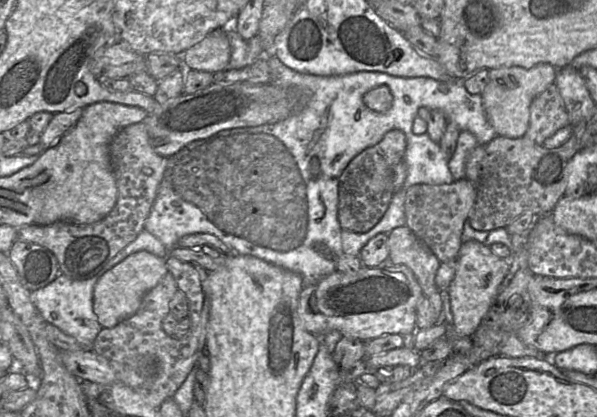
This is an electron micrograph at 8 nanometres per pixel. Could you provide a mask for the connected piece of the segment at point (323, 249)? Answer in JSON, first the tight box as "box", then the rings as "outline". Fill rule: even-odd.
{"box":[30,27,497,348],"outline":[[[228,27],[225,30],[231,46],[228,70],[242,69],[266,58],[272,72],[270,83],[302,91],[307,96],[307,103],[300,110],[277,123],[224,130],[187,144],[176,154],[167,158],[167,167],[146,219],[145,229],[134,241],[115,255],[94,277],[74,280],[60,273],[54,281],[30,293],[32,303],[45,321],[77,339],[83,347],[92,348],[94,340],[102,329],[93,311],[94,287],[103,273],[129,255],[147,251],[157,257],[167,258],[168,251],[178,246],[178,241],[183,236],[209,233],[228,245],[233,253],[257,257],[298,273],[305,284],[314,283],[337,270],[338,260],[343,253],[359,257],[361,249],[370,239],[380,233],[389,234],[395,228],[406,225],[405,196],[412,185],[443,185],[455,181],[439,144],[432,141],[426,132],[416,135],[412,131],[412,124],[418,117],[419,108],[442,111],[447,120],[455,123],[460,131],[472,133],[478,144],[486,145],[497,136],[486,117],[481,95],[470,94],[462,79],[437,81],[429,77],[404,78],[374,71],[339,76],[300,73],[285,66],[272,53],[266,53],[257,36],[244,40],[234,29]],[[380,86],[386,86],[392,95],[392,105],[385,113],[375,112],[363,102],[365,94]],[[394,129],[403,132],[406,139],[403,161],[407,167],[407,176],[402,188],[394,193],[385,214],[371,230],[366,233],[356,233],[342,229],[338,221],[338,184],[341,174],[355,156],[366,148],[376,145],[387,132]]]}

